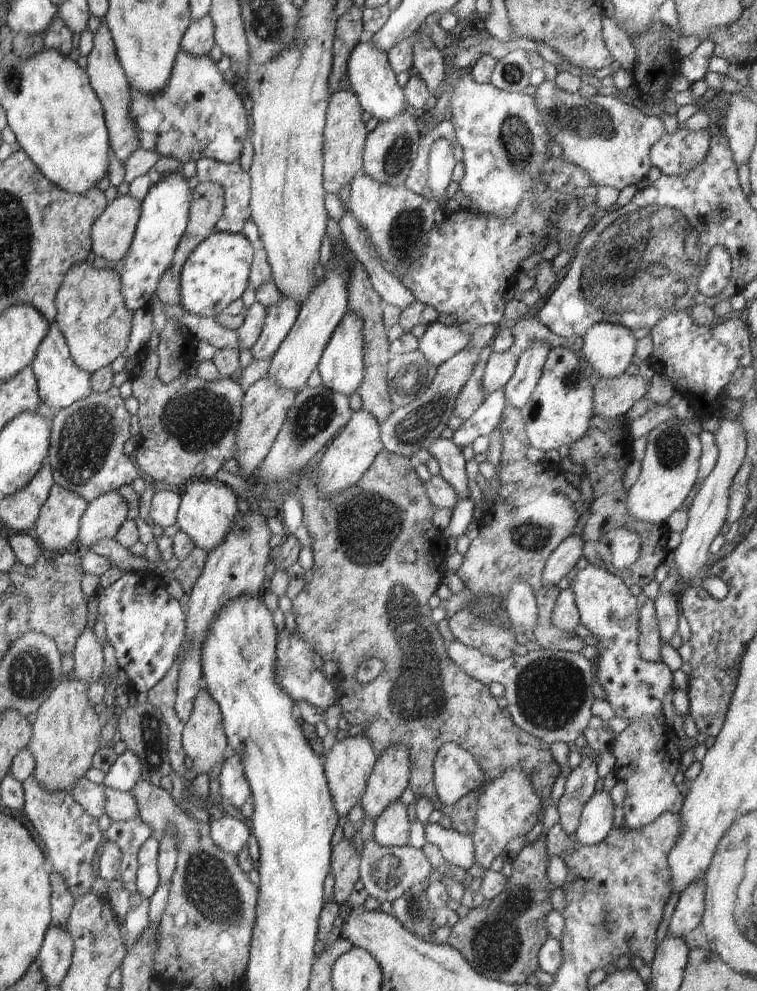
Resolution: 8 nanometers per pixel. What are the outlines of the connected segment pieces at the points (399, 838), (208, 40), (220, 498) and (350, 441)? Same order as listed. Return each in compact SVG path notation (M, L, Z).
M401 799L392 801L374 820L373 839L383 847L406 847L411 822Z
M209 15L192 20L181 40L181 50L192 56L208 55L215 44L215 28Z
M216 478L190 479L182 488L181 503L177 512L180 531L185 532L207 554L225 539L232 519L238 512L238 495L226 483Z
M364 408L353 411L348 424L329 442L315 464L317 487L323 499L346 490L362 478L375 456L385 450L380 433L378 421L370 412Z

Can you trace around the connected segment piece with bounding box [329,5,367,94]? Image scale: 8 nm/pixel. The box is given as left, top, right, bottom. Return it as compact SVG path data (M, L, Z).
M352 5L335 22L333 40L333 65L329 80L329 91L340 90L339 81L347 76L347 60L352 49L367 37L363 27L363 11Z

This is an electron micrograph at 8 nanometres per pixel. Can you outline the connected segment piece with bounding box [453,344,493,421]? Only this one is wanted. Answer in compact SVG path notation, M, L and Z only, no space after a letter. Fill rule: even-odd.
M490 344L484 347L480 358L476 361L473 373L457 396L453 414L459 416L464 421L470 418L487 397L483 387L483 374L485 371L485 362L492 351Z

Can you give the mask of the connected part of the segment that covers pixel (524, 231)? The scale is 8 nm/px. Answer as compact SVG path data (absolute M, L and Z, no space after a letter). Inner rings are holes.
M552 157L543 164L543 179L536 183L517 206L513 215L499 219L478 209L461 208L458 212L446 213L442 223L435 223L427 230L426 245L422 254L402 275L401 283L412 292L416 301L432 306L439 314L454 314L458 324L467 323L472 327L498 325L505 313L504 293L509 290L519 273L518 264L532 256L540 241L545 246L557 240L561 250L574 254L577 244L584 232L595 224L602 213L596 205L596 186L584 169L577 164L564 160L563 157Z

